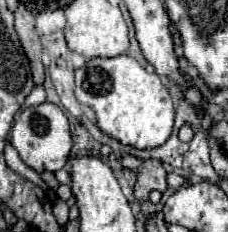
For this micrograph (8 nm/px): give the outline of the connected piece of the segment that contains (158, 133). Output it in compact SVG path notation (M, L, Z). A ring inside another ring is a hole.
M129 55L111 59L95 57L87 61L75 71L75 95L79 103L89 105L95 111L97 127L123 145L153 149L169 139L175 117L171 95L157 73L149 73Z

